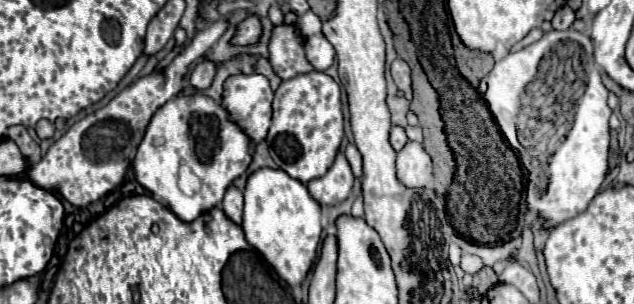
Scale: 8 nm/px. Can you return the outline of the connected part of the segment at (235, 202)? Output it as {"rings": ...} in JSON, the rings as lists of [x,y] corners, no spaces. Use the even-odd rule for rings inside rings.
{"rings":[[[230,185],[228,191],[226,191],[226,195],[224,195],[224,199],[222,199],[222,203],[220,203],[220,207],[222,207],[222,211],[224,211],[236,225],[242,223],[242,205],[244,205],[244,201],[242,201],[242,191],[240,191],[238,187]]]}

